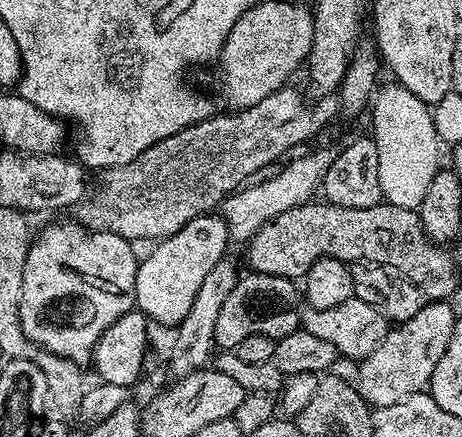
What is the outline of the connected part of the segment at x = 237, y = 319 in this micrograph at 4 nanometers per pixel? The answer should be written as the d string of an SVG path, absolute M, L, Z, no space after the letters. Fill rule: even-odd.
M245 273L238 278L235 289L231 289L231 294L227 296L227 301L223 301L223 310L215 321L213 342L221 349L235 349L239 341L256 335L276 341L287 337L300 328L302 323L303 303L299 298L298 284L294 280L278 275Z

